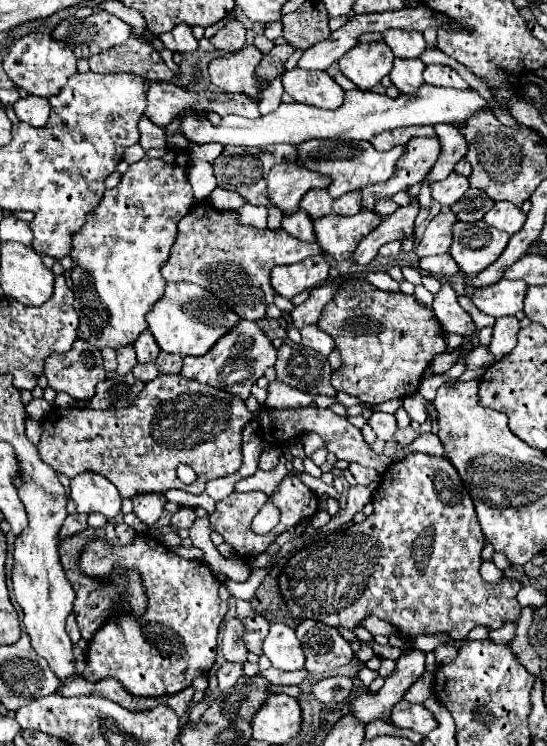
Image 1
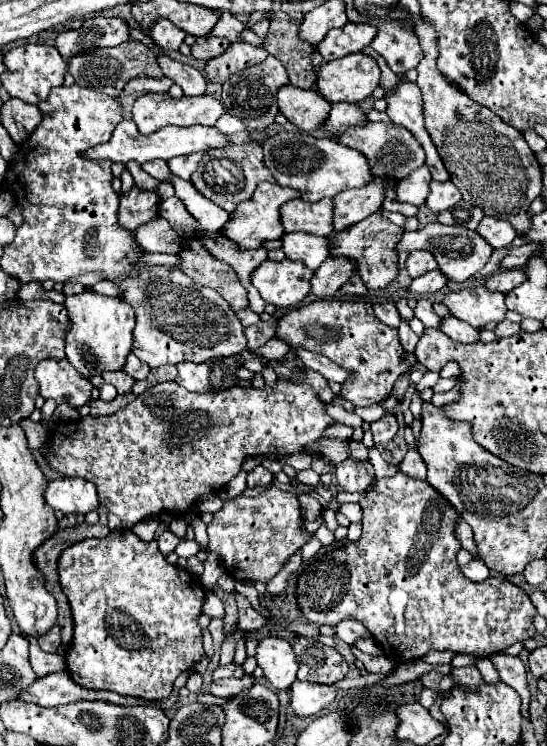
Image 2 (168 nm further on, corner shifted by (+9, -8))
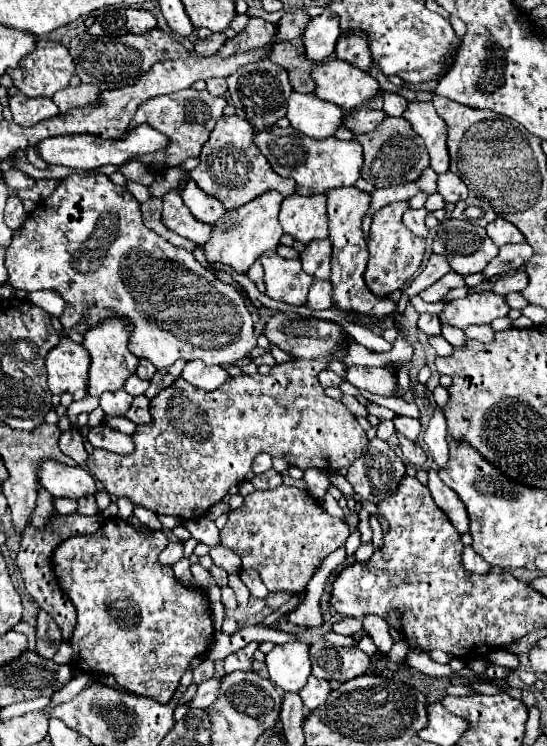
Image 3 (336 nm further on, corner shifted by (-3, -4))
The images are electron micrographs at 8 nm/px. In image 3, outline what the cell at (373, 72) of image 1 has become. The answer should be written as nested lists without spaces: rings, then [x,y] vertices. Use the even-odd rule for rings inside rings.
[[[342,59],[324,61],[312,71],[312,79],[316,81],[316,95],[336,103],[344,111],[362,105],[364,99],[380,89],[378,81],[368,71],[360,71],[356,65],[352,67],[352,63]]]

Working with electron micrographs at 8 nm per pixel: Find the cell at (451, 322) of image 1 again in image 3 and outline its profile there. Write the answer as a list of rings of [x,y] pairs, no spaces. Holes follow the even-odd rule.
[[[470,325],[464,329],[464,333],[470,337],[470,339],[476,339],[480,343],[488,343],[494,339],[494,331],[490,325]]]

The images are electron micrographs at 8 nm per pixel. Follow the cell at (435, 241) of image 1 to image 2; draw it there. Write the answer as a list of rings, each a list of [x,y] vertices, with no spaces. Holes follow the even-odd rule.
[[[412,251],[408,261],[406,261],[406,269],[408,269],[408,275],[412,279],[416,279],[428,271],[438,269],[438,263],[432,257],[432,253],[428,253],[428,251]]]

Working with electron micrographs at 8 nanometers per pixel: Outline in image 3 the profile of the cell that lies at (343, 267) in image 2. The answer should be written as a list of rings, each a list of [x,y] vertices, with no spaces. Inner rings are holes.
[[[314,279],[308,293],[310,309],[328,309],[332,307],[332,283],[328,279]]]

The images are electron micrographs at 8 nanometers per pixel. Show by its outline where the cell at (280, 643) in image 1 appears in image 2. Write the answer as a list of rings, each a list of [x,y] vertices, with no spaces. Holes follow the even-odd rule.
[[[264,637],[256,651],[258,665],[268,683],[280,691],[288,691],[296,681],[298,661],[290,643],[282,637]]]

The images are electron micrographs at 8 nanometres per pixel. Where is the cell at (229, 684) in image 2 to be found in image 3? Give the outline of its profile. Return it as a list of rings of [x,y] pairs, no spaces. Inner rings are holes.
[[[214,677],[210,681],[204,681],[198,685],[198,691],[196,691],[196,697],[192,699],[192,707],[210,707],[214,703],[214,699],[220,695],[220,683],[222,683],[222,677]]]

